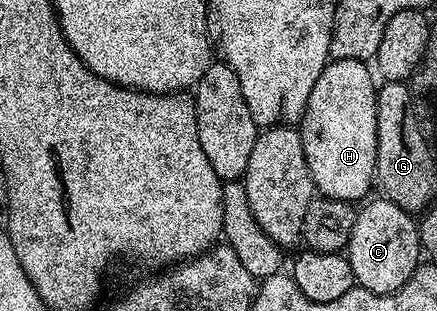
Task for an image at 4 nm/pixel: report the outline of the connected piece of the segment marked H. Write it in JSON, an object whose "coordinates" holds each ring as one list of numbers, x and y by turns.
{"coordinates":[[332,59,317,82,313,82,313,94,309,94,309,102,303,111,301,133,305,161,308,162,314,191,330,200,362,201,368,195,366,192,370,190,371,184,373,188,377,158,377,83,375,84,376,77,373,72,371,77,370,71,372,69,361,60]]}

